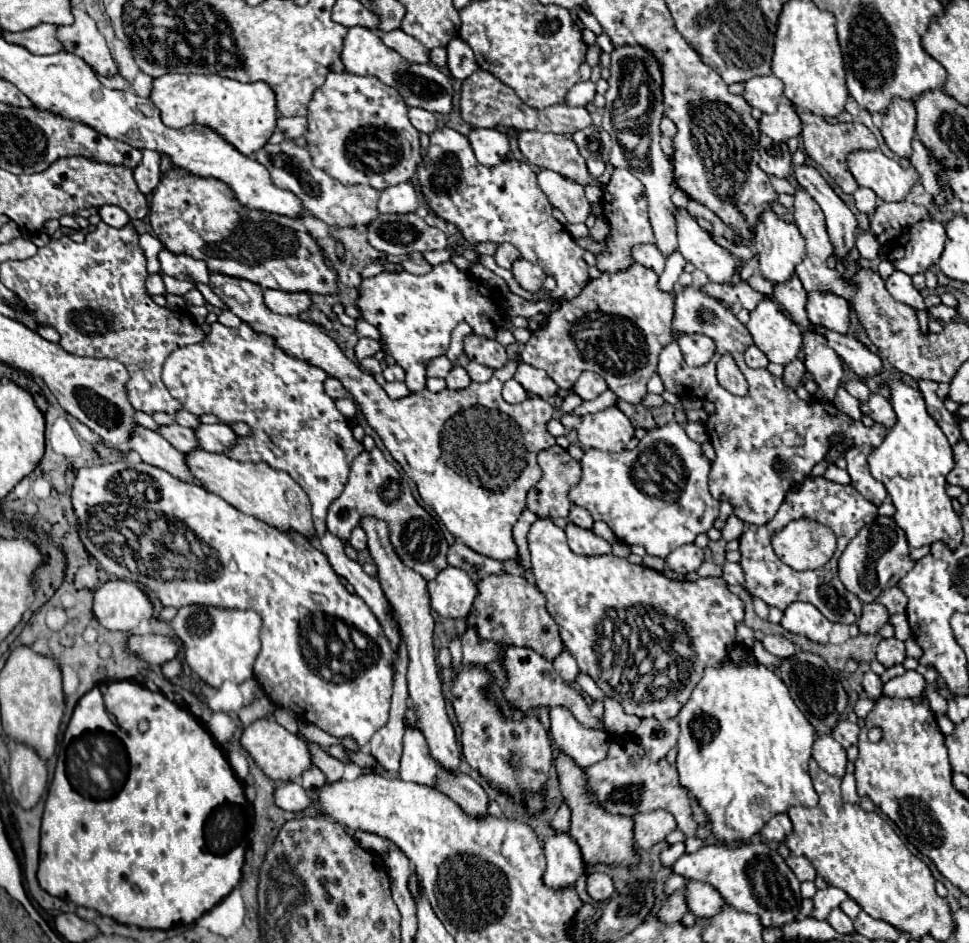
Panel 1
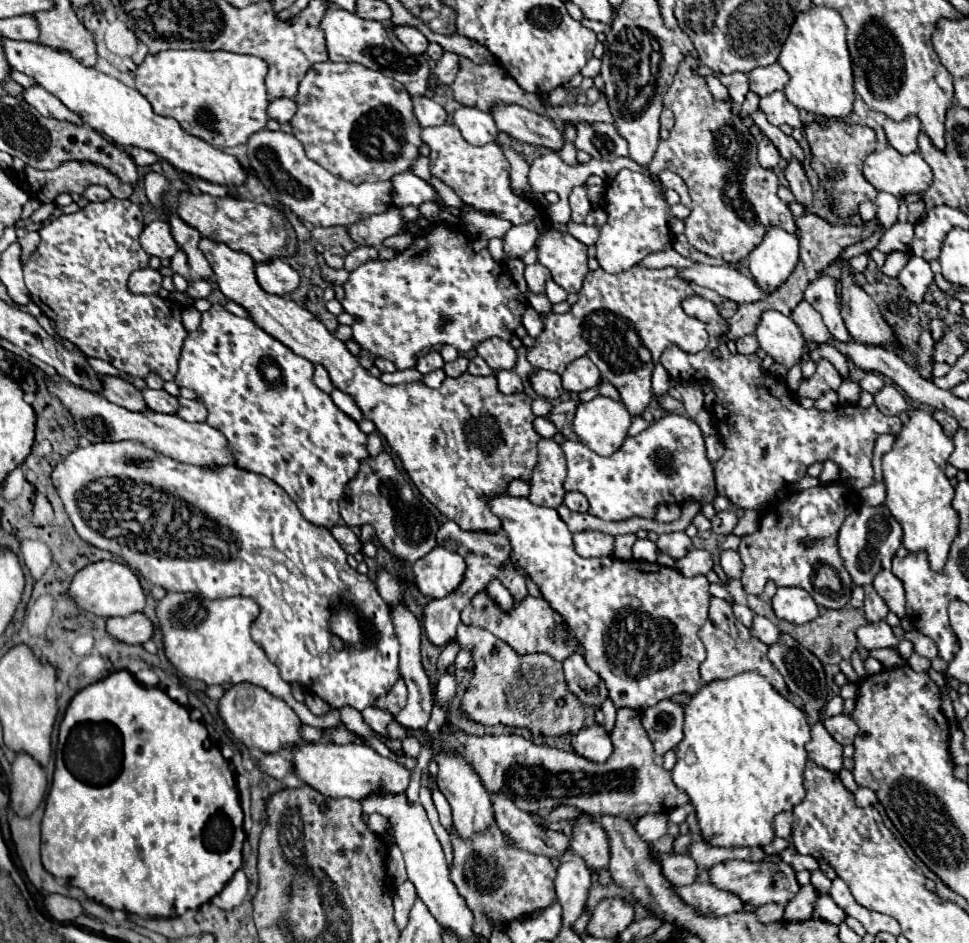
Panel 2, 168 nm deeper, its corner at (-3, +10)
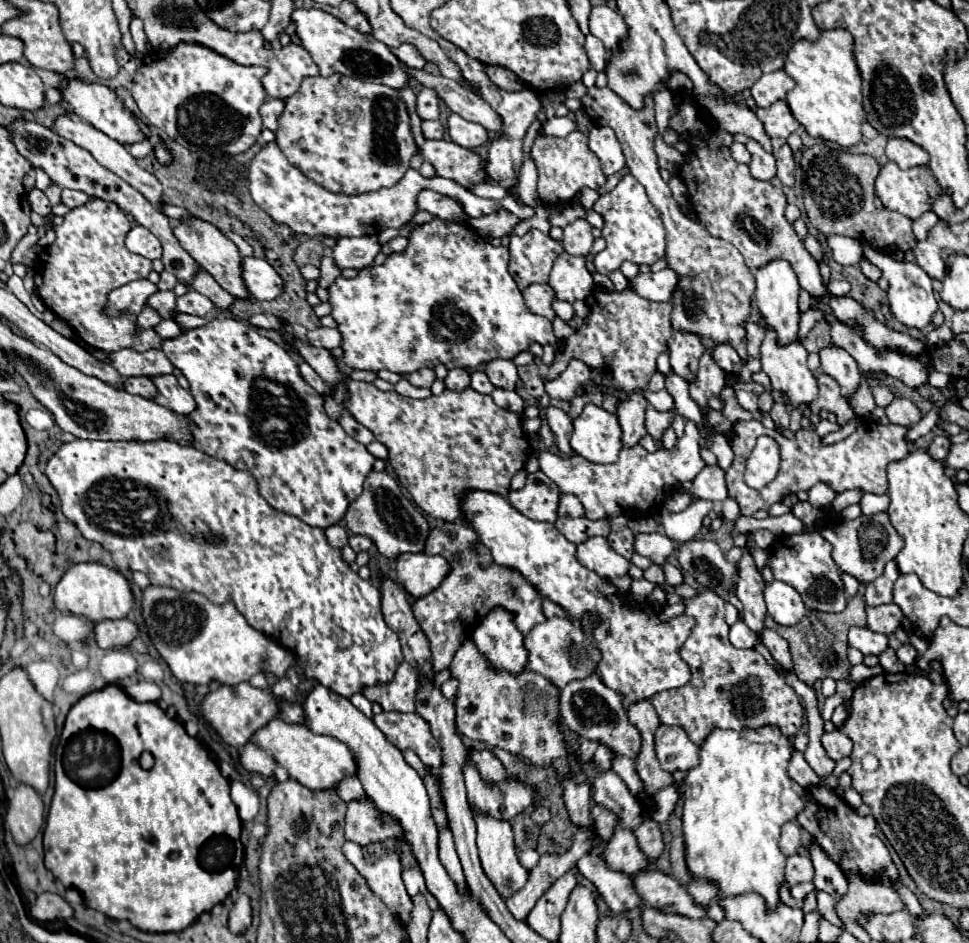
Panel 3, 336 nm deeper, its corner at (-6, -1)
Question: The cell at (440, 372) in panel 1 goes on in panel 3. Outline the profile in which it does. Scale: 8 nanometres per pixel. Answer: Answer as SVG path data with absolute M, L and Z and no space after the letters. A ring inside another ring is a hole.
M420 369L416 373L406 375L406 379L414 385L414 387L430 387L434 383L434 371L432 369Z

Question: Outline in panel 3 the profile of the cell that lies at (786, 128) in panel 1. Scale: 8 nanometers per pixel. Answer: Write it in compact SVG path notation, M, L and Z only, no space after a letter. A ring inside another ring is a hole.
M786 101L772 103L766 109L756 109L756 115L762 121L764 131L766 131L768 137L788 139L788 135L794 133L800 127L800 123L796 123L796 119L792 117L790 107L788 107Z

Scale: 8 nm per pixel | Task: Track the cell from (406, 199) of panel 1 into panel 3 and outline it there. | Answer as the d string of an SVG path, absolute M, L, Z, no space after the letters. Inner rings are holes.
M420 191L418 195L418 209L428 211L444 221L456 221L462 223L468 219L468 215L464 215L464 207L460 207L460 203L456 203L456 199L448 197L448 195L440 195L434 191Z

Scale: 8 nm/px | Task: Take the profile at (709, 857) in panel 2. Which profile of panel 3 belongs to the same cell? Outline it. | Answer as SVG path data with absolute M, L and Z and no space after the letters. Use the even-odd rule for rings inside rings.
M694 879L690 883L690 895L694 899L694 903L700 903L700 907L708 907L712 903L712 899L716 897L716 885L712 881L704 881L704 879Z

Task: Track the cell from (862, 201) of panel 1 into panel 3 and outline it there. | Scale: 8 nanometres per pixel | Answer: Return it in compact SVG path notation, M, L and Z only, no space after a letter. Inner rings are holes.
M862 243L862 247L864 247L864 257L870 263L874 263L882 271L882 277L888 279L888 283L890 283L890 287L888 287L888 299L890 299L890 309L892 309L894 317L900 323L904 323L906 327L924 329L932 321L932 315L938 309L936 299L934 299L934 291L932 291L932 279L916 263L896 261L890 255L886 255L886 253L870 247L868 243Z

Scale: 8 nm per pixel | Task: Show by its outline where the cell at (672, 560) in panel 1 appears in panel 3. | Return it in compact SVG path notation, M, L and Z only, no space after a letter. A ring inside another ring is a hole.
M636 533L634 535L634 551L652 559L656 565L662 565L666 557L674 551L674 543L660 533Z

